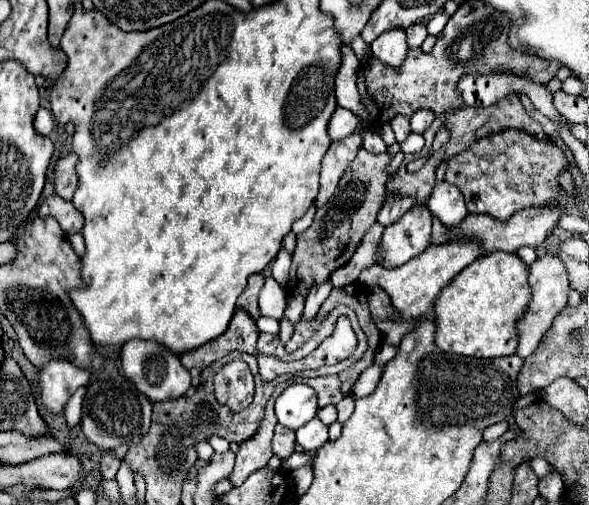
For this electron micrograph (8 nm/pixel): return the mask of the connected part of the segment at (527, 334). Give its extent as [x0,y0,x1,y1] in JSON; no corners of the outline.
[517,255,569,359]

